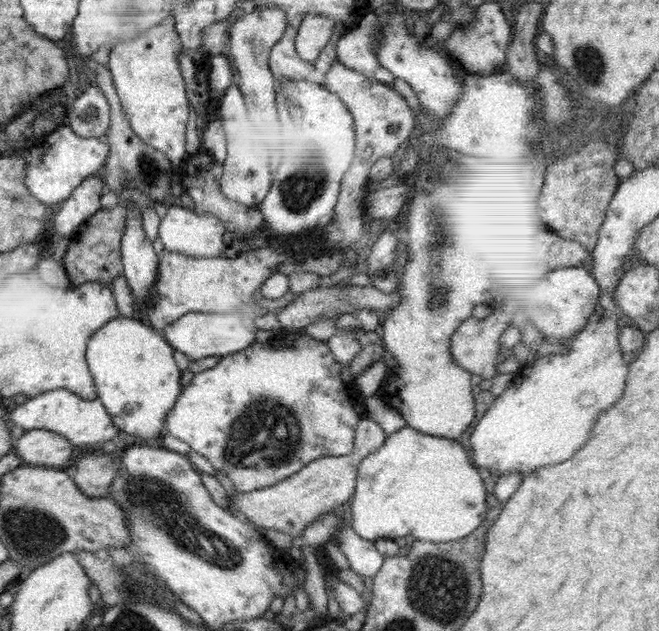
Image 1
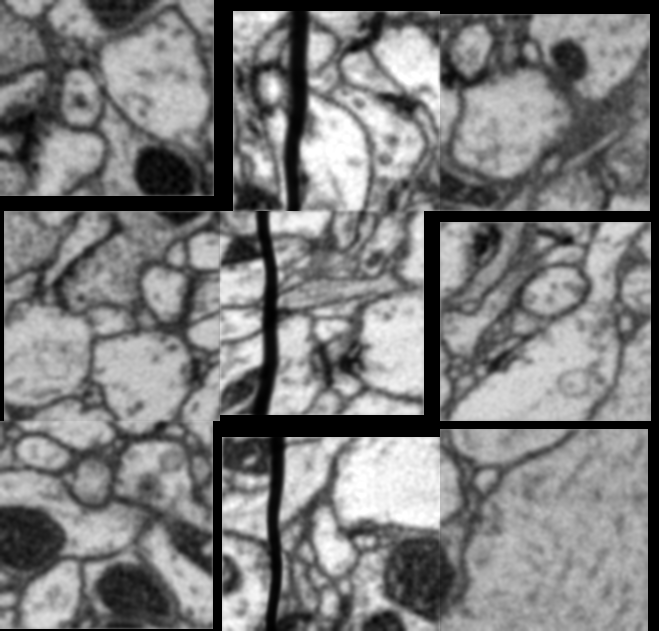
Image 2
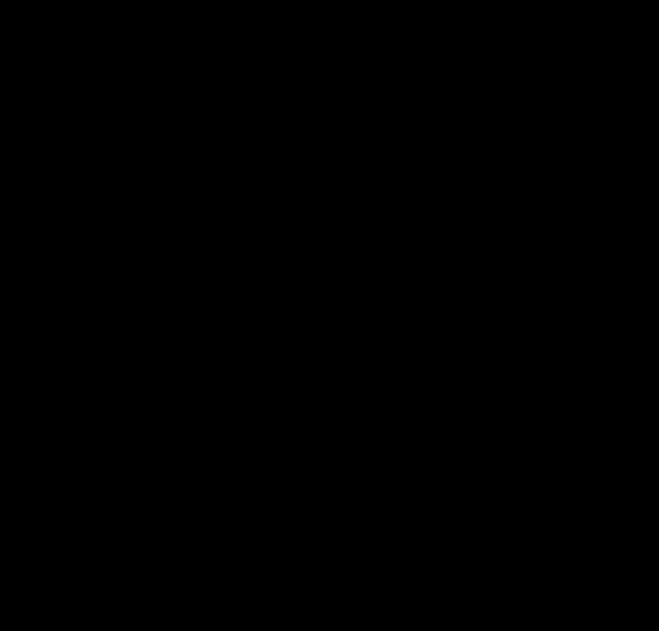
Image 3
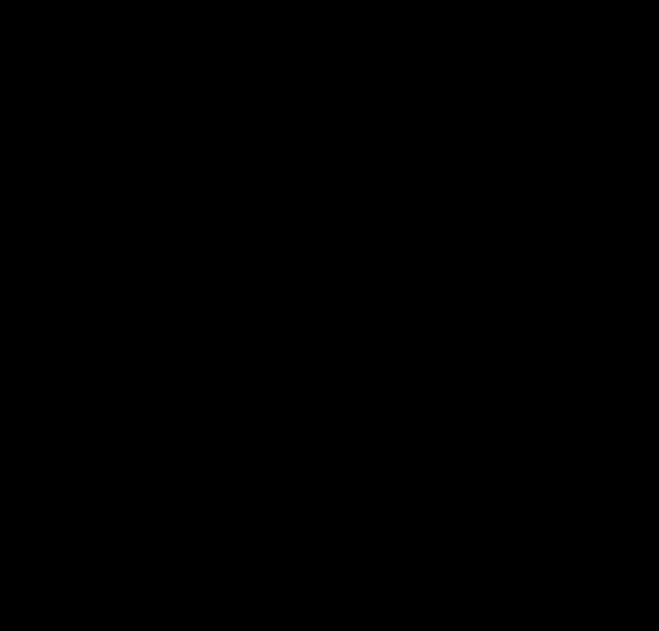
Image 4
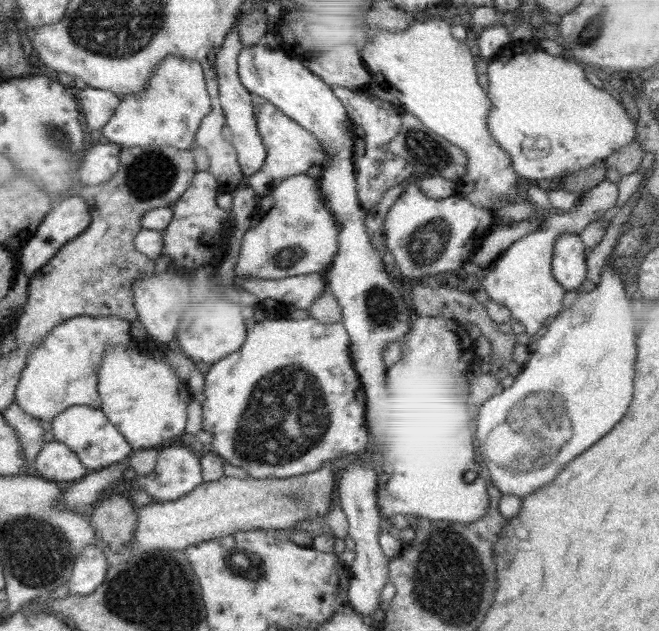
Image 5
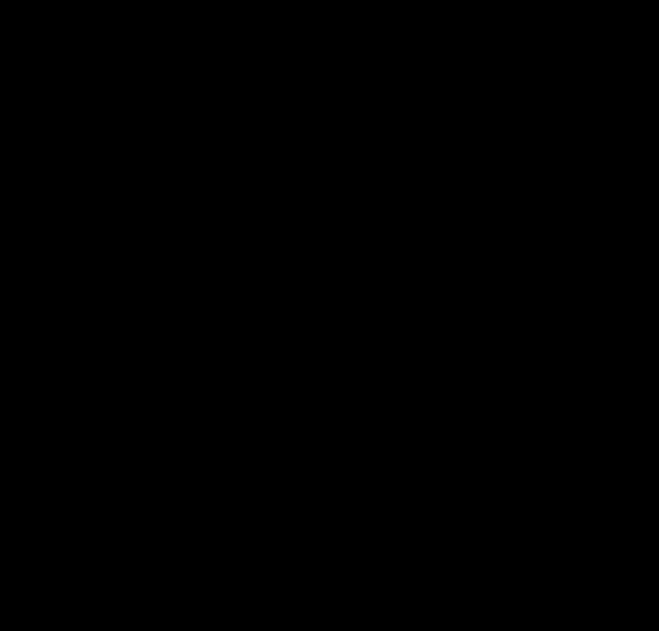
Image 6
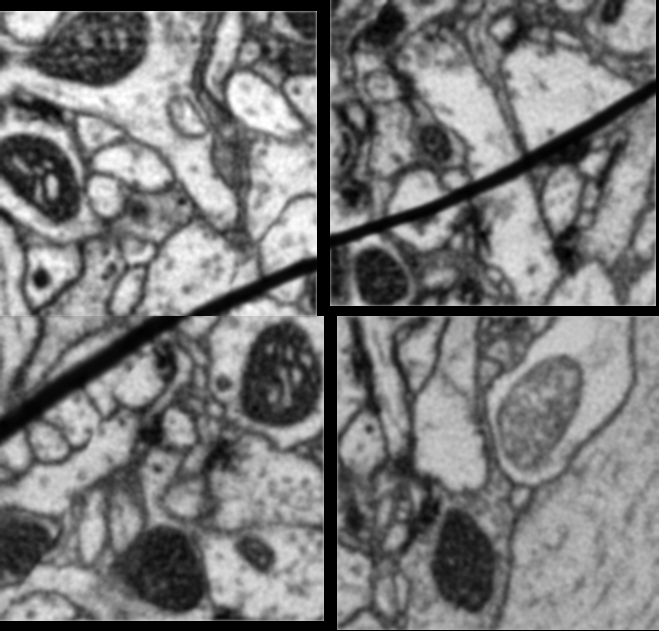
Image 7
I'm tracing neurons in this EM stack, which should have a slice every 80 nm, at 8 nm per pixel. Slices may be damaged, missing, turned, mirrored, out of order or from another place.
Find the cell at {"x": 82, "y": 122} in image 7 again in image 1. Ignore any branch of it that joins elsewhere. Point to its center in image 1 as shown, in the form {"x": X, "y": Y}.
{"x": 91, "y": 116}

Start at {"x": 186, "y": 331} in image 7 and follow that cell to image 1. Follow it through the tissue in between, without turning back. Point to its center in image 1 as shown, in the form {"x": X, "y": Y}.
{"x": 196, "y": 335}

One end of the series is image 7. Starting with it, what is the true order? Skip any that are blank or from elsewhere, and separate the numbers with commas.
7, 5, 2, 1

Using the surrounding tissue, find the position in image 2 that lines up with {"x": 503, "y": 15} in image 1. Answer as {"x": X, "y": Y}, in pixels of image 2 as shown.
{"x": 490, "y": 26}

